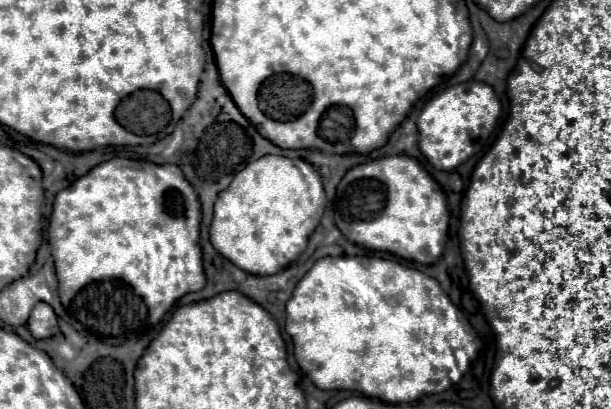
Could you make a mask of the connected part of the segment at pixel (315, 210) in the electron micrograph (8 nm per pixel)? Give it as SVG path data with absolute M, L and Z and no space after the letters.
M265 155L241 169L231 181L231 185L219 193L209 235L213 247L239 269L251 275L273 275L285 269L305 251L309 235L319 225L323 211L325 189L321 185L319 173L313 169L311 163L303 159L289 159L283 155Z

